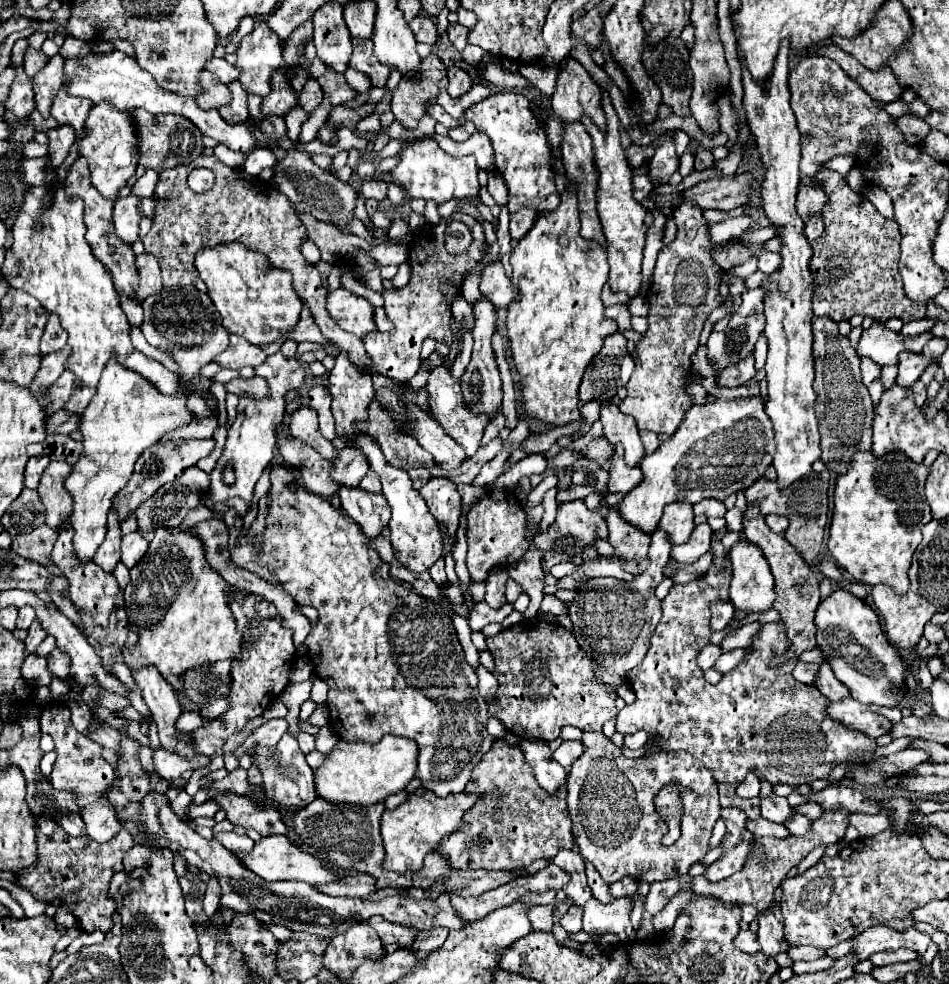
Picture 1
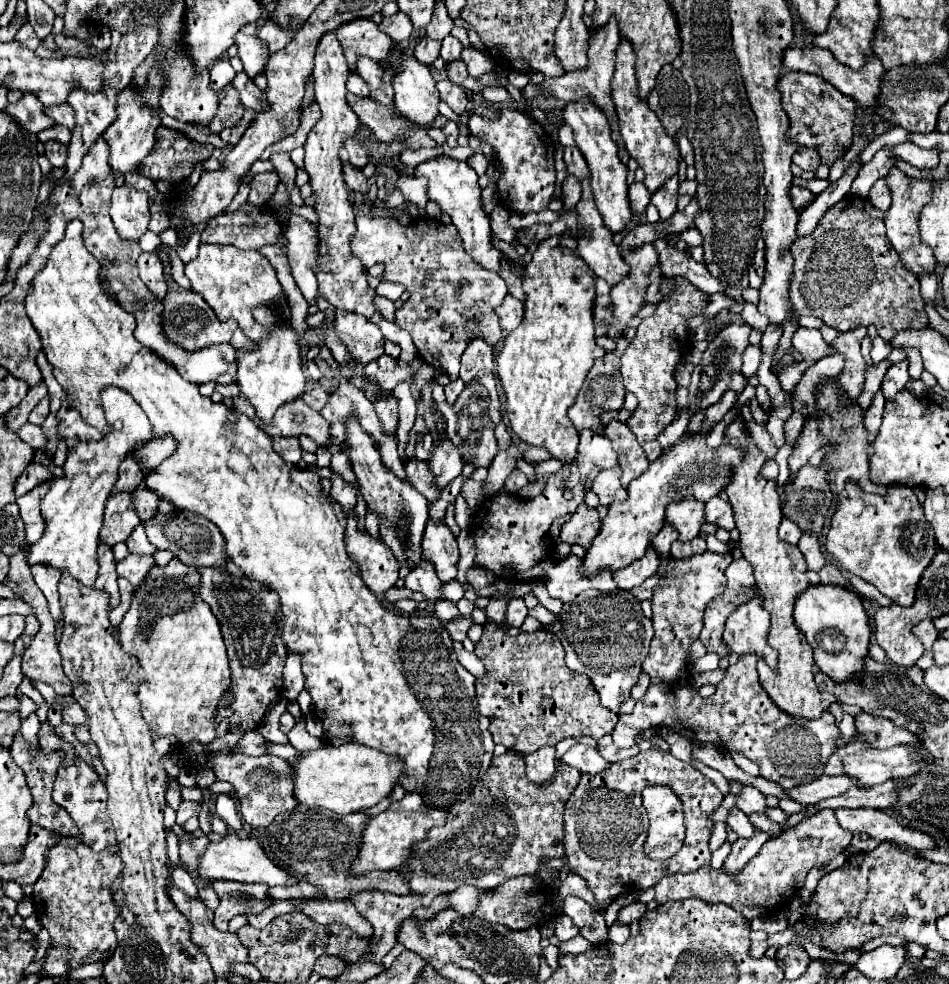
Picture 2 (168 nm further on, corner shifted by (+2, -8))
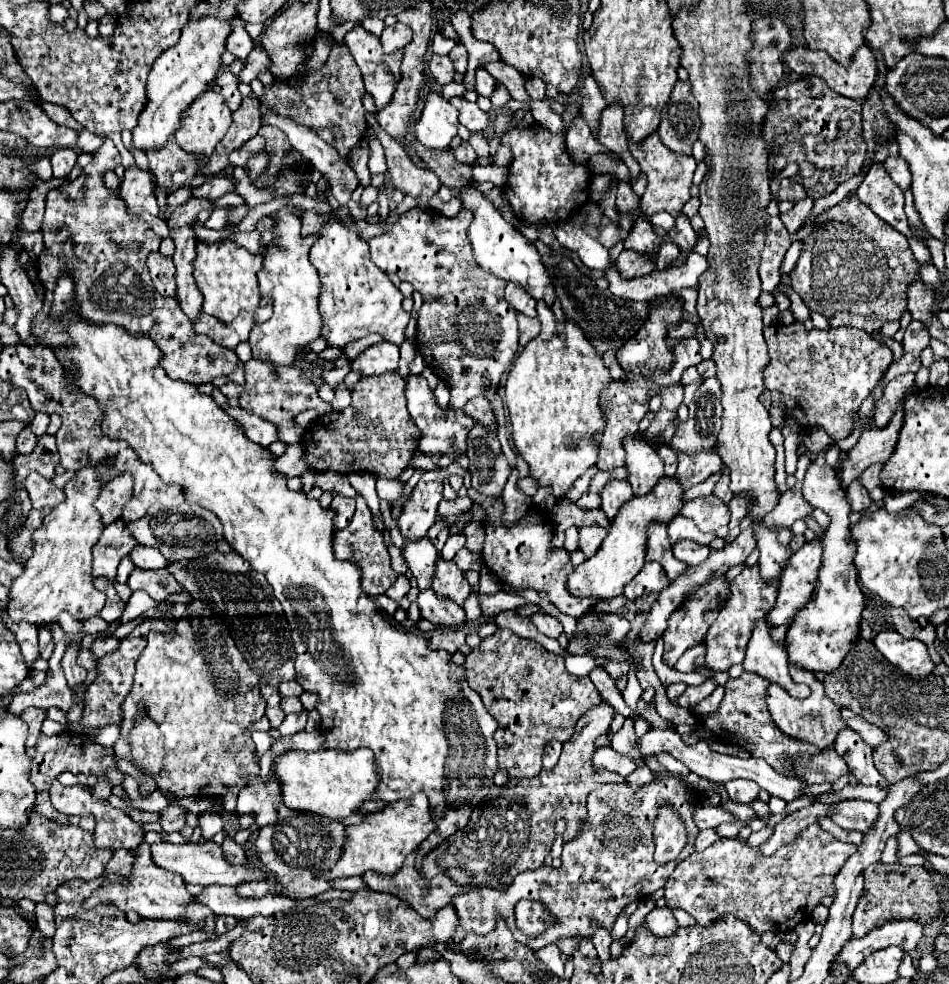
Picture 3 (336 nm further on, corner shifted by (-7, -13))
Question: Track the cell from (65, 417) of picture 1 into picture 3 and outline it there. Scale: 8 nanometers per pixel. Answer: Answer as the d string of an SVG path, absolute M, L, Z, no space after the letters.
M25 427L17 437L17 453L31 453L35 445L37 445L37 435L29 427Z

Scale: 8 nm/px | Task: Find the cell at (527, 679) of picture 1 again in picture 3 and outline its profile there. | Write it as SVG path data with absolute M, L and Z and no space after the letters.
M497 629L493 635L481 639L481 645L475 647L465 661L465 677L469 685L481 695L485 709L499 723L493 739L499 747L499 767L509 771L509 777L533 777L541 771L543 749L549 741L569 741L573 735L573 725L581 713L587 713L589 707L601 703L601 695L595 689L591 679L581 679L571 675L565 669L563 657L543 649L533 639L517 637L511 629Z

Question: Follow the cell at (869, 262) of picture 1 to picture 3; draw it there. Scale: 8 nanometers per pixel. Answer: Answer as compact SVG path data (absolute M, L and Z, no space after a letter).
M857 197L843 199L819 215L817 229L803 241L799 261L791 271L791 287L803 299L807 309L825 315L831 327L857 327L865 329L869 335L879 333L885 321L901 321L907 309L907 289L919 279L919 265L909 249L907 237L881 221L881 217L877 217Z

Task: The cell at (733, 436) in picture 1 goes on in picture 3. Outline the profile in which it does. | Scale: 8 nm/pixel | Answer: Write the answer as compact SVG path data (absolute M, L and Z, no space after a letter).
M661 477L661 481L643 497L629 499L609 525L609 533L601 543L599 551L585 563L575 567L569 575L567 587L575 597L599 597L611 599L623 593L623 587L643 569L645 565L645 533L653 523L669 523L679 515L683 507L683 487L675 477Z

